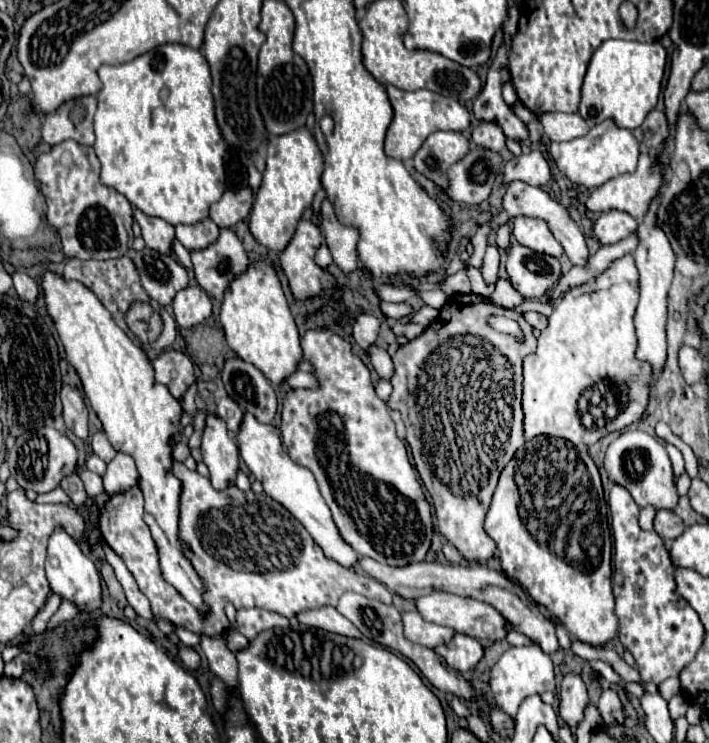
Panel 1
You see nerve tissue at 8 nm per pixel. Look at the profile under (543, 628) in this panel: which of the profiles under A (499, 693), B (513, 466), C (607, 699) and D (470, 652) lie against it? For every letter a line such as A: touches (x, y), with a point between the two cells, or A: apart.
A: touches (543, 650)
B: touches (519, 585)
C: apart
D: apart

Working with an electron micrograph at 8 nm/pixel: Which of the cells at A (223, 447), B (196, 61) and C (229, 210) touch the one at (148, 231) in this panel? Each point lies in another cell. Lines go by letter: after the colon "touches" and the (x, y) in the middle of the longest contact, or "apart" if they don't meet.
A: apart
B: touches (153, 216)
C: apart

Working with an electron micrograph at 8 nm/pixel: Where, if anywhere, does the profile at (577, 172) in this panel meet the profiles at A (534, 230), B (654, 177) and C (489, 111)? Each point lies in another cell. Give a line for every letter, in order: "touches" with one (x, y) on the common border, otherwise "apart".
A: apart
B: touches (621, 174)
C: apart

